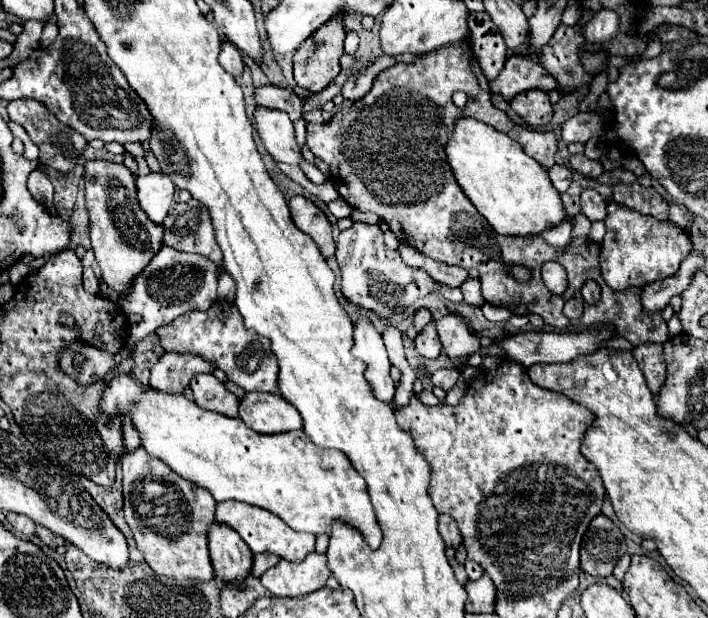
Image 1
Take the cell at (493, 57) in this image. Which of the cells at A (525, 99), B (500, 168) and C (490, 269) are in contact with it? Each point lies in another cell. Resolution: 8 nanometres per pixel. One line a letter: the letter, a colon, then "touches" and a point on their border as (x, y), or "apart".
A: apart
B: apart
C: touches (477, 59)

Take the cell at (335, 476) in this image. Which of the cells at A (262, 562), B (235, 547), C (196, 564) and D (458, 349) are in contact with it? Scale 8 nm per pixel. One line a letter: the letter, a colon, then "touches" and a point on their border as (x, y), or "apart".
A: apart
B: apart
C: touches (179, 473)
D: apart

